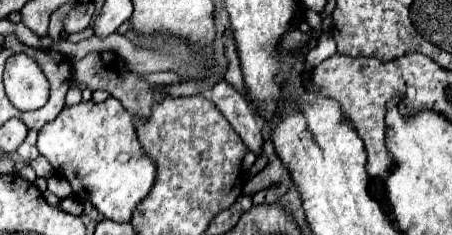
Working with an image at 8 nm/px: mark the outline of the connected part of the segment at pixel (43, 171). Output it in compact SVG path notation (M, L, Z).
M42 155L38 156L35 160L32 160L30 166L35 170L37 177L47 179L54 173L53 167Z

